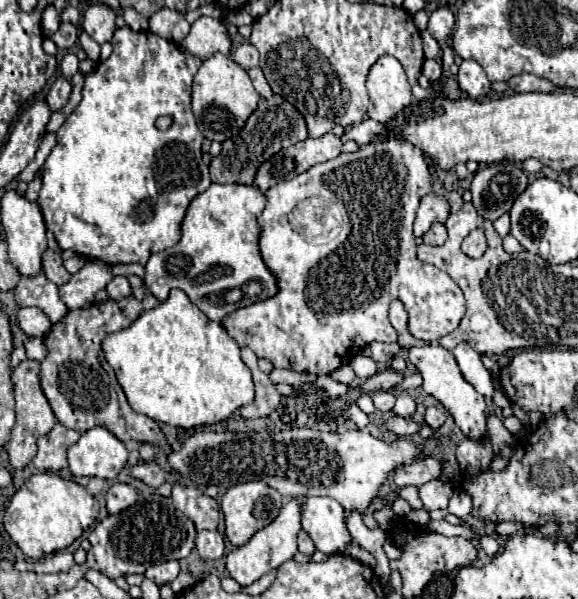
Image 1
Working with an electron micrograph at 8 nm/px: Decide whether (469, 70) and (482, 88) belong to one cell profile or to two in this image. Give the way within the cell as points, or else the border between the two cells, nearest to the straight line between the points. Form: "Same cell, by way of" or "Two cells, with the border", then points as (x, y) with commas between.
Same cell, by way of (472, 78)

